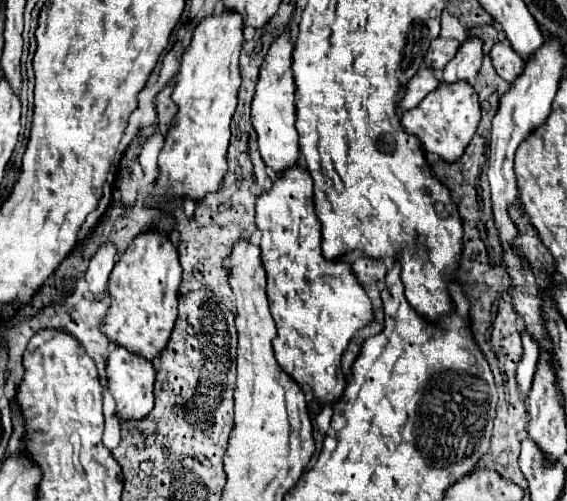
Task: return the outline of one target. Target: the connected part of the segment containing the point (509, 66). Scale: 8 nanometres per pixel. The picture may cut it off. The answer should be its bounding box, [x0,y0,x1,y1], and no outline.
[491,39,525,83]

